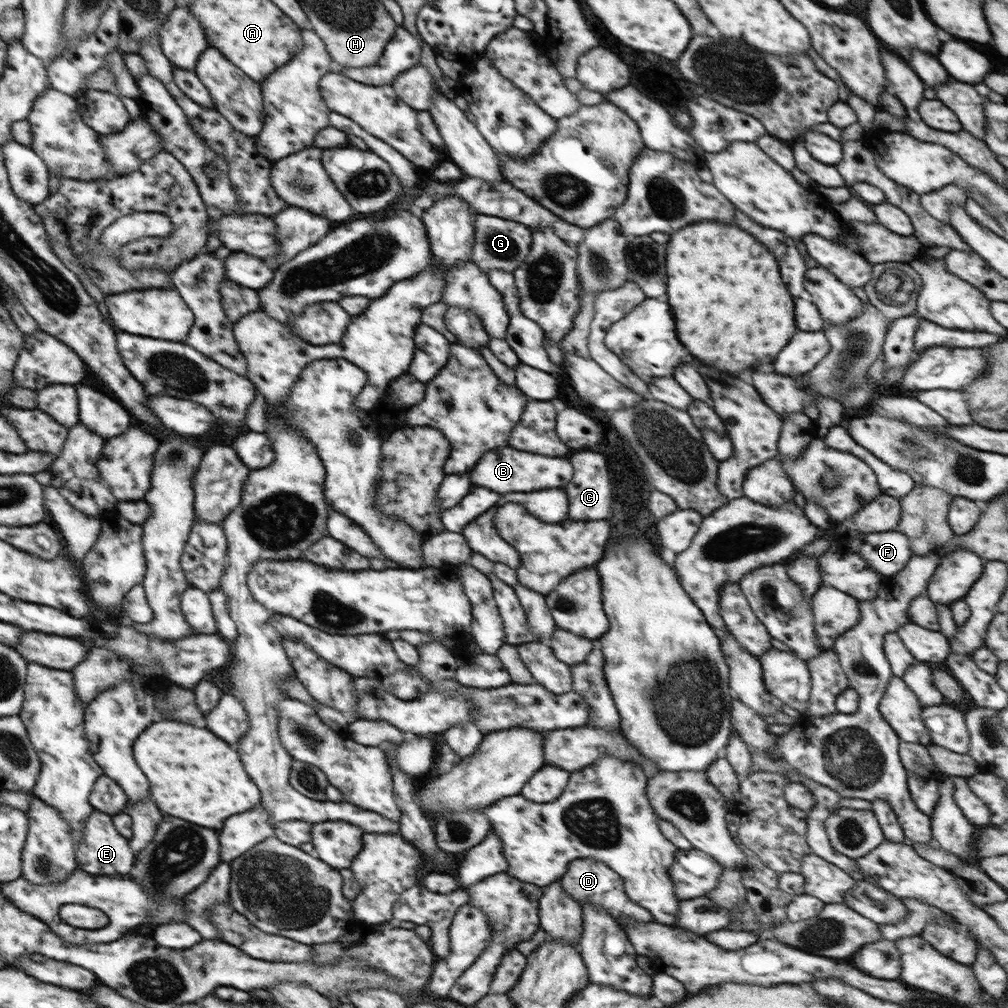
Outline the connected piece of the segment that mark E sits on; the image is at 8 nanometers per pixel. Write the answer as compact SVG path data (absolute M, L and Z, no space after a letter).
M95 810L87 818L83 832L82 843L77 844L78 869L85 870L98 876L127 875L129 876L135 863L134 852L129 847L127 838L124 838L113 825L109 814Z

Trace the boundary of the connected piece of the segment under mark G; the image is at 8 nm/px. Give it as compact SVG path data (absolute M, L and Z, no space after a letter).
M478 212L475 220L475 241L470 261L479 266L485 273L494 269L512 273L516 268L523 266L532 241L532 231L524 224L513 220L504 220L498 216L486 216Z

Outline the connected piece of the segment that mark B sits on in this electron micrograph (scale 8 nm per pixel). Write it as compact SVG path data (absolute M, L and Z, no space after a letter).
M508 445L486 452L469 474L473 486L482 486L496 493L534 492L568 486L572 480L572 464L568 457L536 456L532 452L516 451Z

